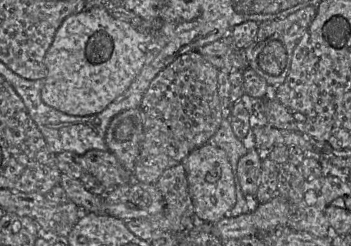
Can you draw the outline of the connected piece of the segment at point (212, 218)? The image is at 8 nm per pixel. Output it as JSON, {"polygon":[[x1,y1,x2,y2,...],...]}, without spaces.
{"polygon":[[208,142,193,149,182,161,194,215,199,222,218,222,235,205,236,195,229,156,219,146]]}

